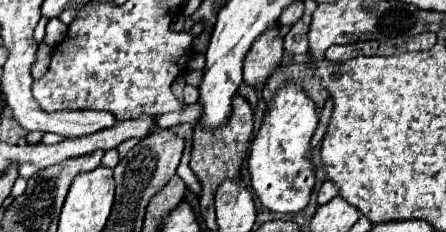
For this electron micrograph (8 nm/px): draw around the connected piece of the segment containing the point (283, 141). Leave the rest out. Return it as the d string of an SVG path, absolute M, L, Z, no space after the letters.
M283 86L275 94L273 106L265 114L247 160L253 190L257 192L261 204L271 212L295 214L307 206L315 176L313 164L305 156L305 152L309 150L309 142L317 128L317 122L319 118L315 112L315 104L301 92L299 86Z

